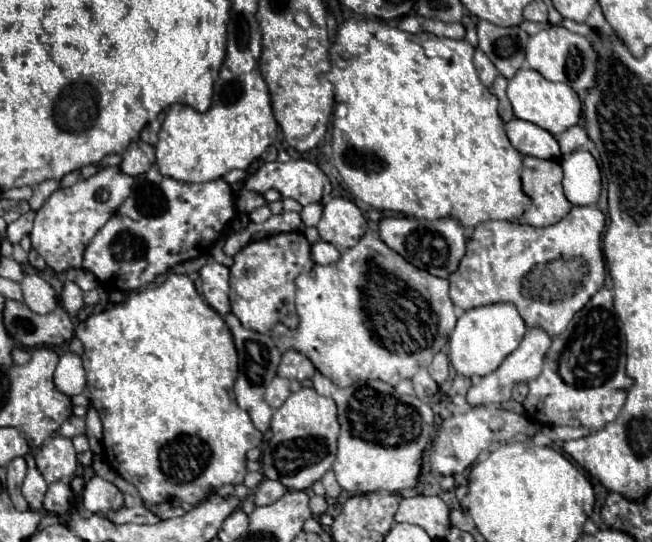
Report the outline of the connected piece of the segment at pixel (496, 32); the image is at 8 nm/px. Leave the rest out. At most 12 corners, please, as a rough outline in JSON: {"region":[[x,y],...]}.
{"region":[[479,20],[481,50],[509,80],[523,66],[529,36],[521,26]]}

